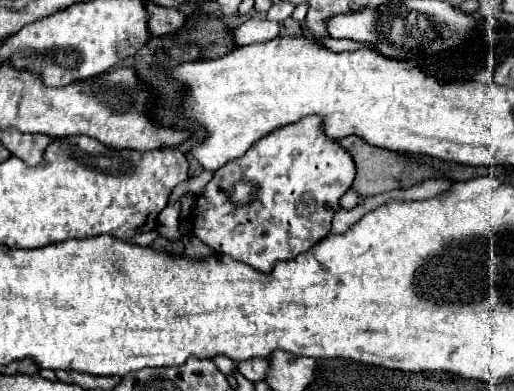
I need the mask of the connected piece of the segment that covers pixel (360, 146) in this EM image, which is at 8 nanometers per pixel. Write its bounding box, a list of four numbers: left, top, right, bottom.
[340,136,428,198]

